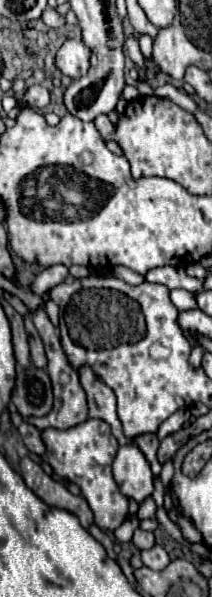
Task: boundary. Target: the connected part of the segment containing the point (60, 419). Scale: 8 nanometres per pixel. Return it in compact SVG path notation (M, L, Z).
M38 308L32 316L34 320L34 326L36 330L40 332L40 338L44 342L44 348L46 348L46 356L48 356L48 374L50 374L50 380L52 380L52 388L54 388L54 408L50 414L38 418L38 420L32 420L32 424L38 428L38 430L44 430L44 428L72 428L80 422L84 422L88 418L88 406L86 406L86 394L80 386L80 380L78 380L78 372L68 364L66 356L64 356L64 350L60 346L60 338L58 338L58 330L54 328L54 324L50 322L46 310Z

